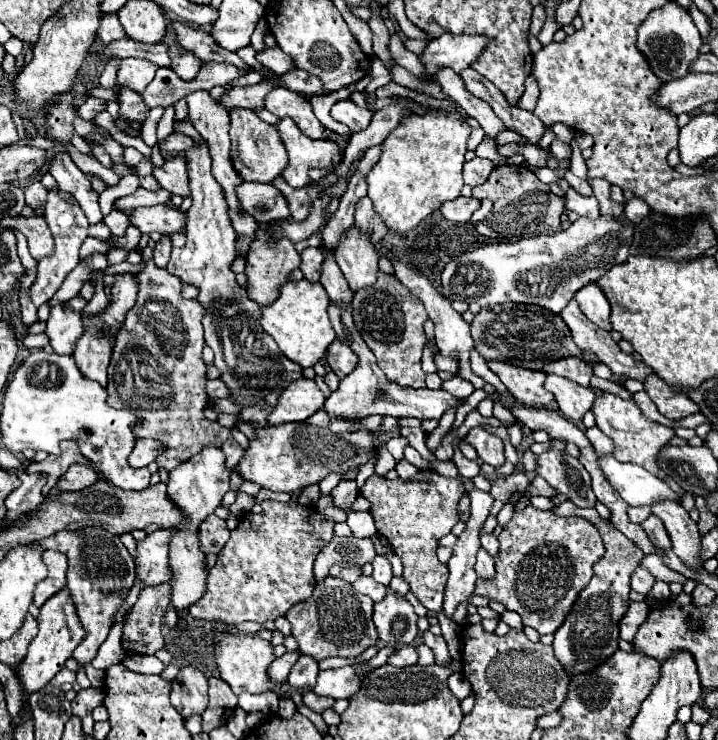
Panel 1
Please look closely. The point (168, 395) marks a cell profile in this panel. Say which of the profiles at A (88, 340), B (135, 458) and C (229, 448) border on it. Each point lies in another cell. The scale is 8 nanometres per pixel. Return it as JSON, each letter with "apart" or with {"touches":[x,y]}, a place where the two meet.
{"A":{"touches":[110,361]},"B":{"touches":[157,441]},"C":{"touches":[226,441]}}

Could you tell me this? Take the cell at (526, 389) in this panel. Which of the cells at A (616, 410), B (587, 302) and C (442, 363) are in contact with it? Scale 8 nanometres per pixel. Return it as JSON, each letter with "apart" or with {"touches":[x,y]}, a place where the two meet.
{"A":"apart","B":"apart","C":"apart"}

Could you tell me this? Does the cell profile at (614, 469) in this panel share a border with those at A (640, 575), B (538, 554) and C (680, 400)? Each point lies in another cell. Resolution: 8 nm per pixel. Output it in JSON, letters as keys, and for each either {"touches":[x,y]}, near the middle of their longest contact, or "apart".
{"A":"apart","B":"apart","C":"apart"}

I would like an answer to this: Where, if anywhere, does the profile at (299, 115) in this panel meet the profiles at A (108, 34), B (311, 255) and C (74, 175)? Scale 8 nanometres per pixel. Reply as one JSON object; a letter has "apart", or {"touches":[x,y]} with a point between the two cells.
{"A":"apart","B":"apart","C":"apart"}

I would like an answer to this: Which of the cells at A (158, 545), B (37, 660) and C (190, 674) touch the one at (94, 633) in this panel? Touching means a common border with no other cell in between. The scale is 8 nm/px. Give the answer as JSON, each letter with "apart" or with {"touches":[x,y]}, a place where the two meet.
{"A":{"touches":[135,570]},"B":{"touches":[78,619]},"C":"apart"}

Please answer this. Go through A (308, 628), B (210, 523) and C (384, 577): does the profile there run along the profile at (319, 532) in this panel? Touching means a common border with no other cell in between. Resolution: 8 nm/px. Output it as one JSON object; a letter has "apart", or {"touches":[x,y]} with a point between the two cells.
{"A":{"touches":[301,601]},"B":{"touches":[225,544]},"C":"apart"}

